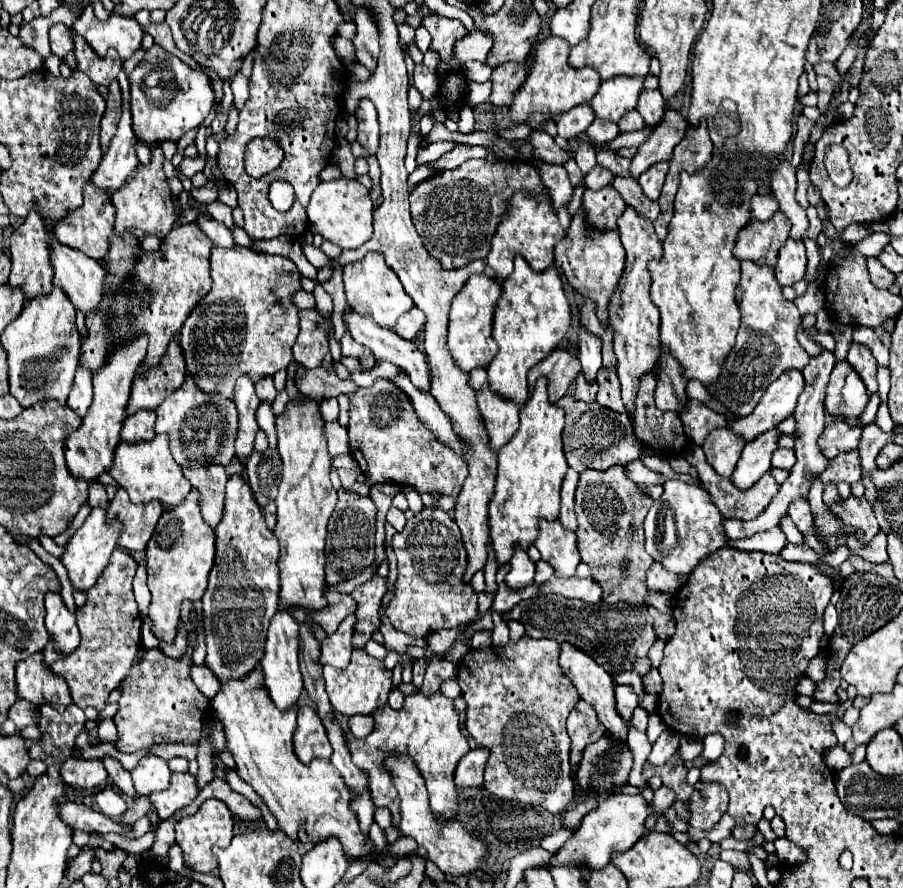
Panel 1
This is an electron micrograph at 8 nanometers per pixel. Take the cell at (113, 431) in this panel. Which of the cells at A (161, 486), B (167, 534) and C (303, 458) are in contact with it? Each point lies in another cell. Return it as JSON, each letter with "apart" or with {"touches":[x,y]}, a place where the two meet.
{"A":{"touches":[114,455]},"B":"apart","C":"apart"}

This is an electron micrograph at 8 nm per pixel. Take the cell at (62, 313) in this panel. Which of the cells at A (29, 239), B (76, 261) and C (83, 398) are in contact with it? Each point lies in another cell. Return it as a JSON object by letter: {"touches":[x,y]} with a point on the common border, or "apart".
{"A":{"touches":[40,295]},"B":{"touches":[65,295]},"C":{"touches":[71,384]}}

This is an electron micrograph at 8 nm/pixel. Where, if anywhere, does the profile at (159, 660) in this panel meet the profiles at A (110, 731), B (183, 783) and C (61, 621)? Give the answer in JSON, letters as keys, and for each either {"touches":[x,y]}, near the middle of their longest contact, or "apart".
{"A":{"touches":[116,731]},"B":"apart","C":"apart"}

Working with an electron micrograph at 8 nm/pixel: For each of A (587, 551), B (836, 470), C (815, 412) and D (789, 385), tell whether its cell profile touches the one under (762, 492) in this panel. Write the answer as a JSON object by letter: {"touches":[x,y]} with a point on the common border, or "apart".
{"A":"apart","B":"apart","C":{"touches":[759,514]},"D":"apart"}

